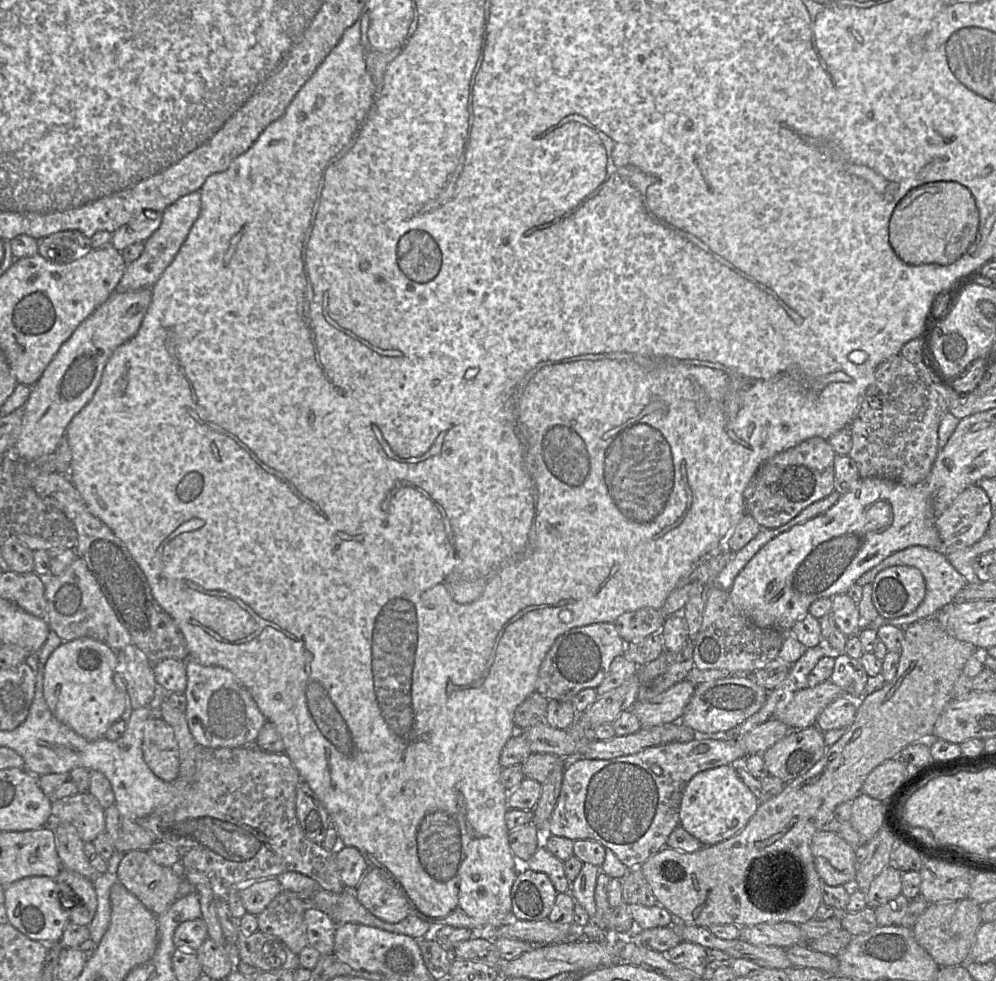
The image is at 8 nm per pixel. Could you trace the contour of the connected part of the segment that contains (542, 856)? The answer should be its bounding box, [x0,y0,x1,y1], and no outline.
[523,846,571,893]

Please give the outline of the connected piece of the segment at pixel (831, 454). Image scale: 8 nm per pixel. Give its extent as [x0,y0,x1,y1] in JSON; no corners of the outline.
[744,437,836,528]

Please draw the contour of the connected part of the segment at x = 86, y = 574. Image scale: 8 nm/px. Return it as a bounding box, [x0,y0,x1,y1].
[43,556,131,651]

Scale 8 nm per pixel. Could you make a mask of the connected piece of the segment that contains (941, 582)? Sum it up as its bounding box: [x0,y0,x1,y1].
[856,545,967,629]

